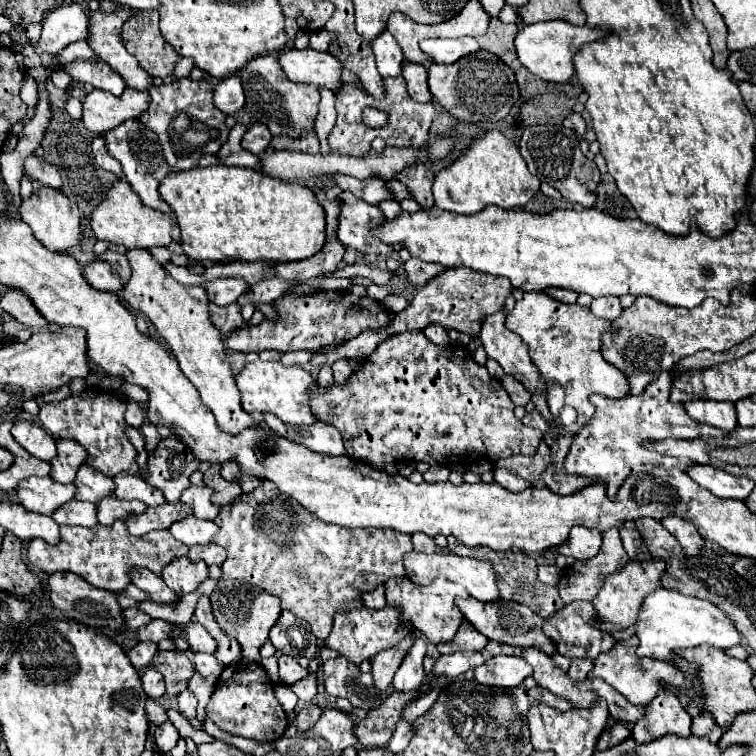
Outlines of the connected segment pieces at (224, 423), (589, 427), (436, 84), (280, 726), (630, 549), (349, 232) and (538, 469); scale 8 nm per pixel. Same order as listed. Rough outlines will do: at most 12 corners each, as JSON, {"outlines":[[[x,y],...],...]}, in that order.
{"outlines":[[[126,251],[124,301],[166,339],[218,427],[260,425],[240,405],[204,287]],[[672,371],[644,393],[592,395],[564,471],[600,477],[676,467],[644,441],[720,435],[670,401]],[[482,49],[428,67],[432,99],[458,121],[498,121],[520,97]],[[260,663],[222,671],[206,715],[230,735],[274,743],[288,715]],[[620,529],[622,545],[634,559],[634,541],[640,541],[636,529]],[[340,193],[338,239],[362,255],[392,255],[388,245],[368,233],[376,205]],[[542,440],[533,457],[516,455],[494,463],[536,484],[552,463]]]}

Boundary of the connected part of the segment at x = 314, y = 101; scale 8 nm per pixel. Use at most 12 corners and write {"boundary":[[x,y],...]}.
{"boundary":[[272,53],[238,71],[246,111],[272,135],[314,127],[318,89]]}

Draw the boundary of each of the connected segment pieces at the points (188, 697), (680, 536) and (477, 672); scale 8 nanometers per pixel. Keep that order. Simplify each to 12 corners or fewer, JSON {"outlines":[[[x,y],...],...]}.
{"outlines":[[[190,691],[178,697],[178,711],[190,721],[196,717],[196,697]],[[666,517],[662,525],[680,541],[688,557],[700,553],[704,539],[692,523]],[[496,655],[474,669],[490,687],[516,687],[532,673],[522,657]]]}

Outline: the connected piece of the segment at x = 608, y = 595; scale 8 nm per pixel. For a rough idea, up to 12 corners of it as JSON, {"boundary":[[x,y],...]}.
{"boundary":[[628,561],[592,599],[602,631],[634,625],[666,567]]}

